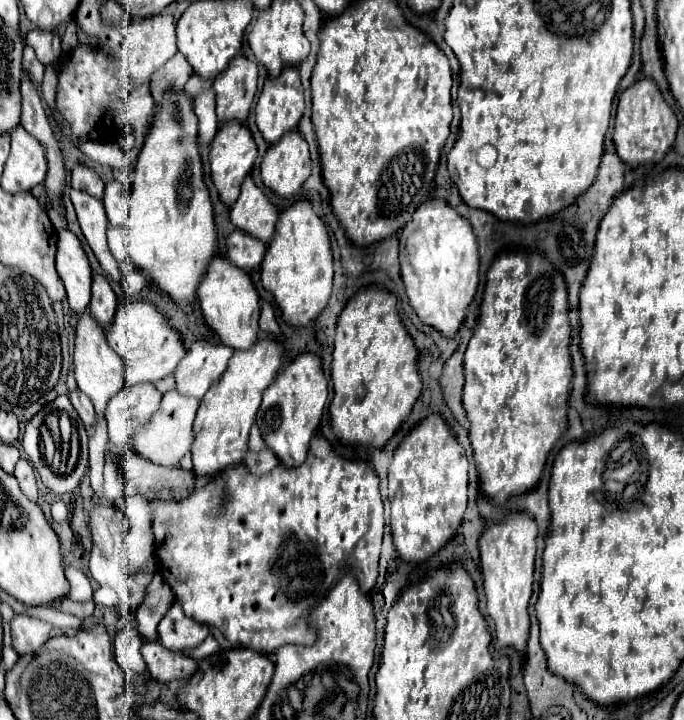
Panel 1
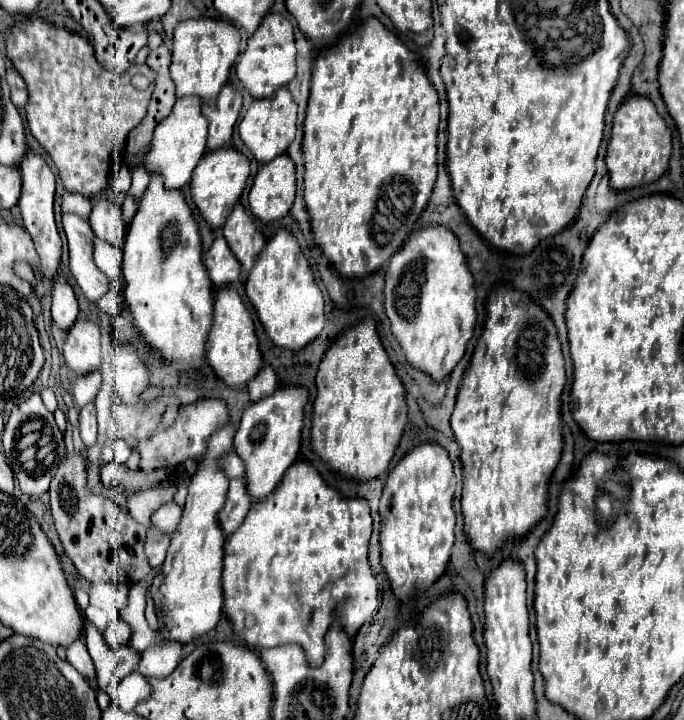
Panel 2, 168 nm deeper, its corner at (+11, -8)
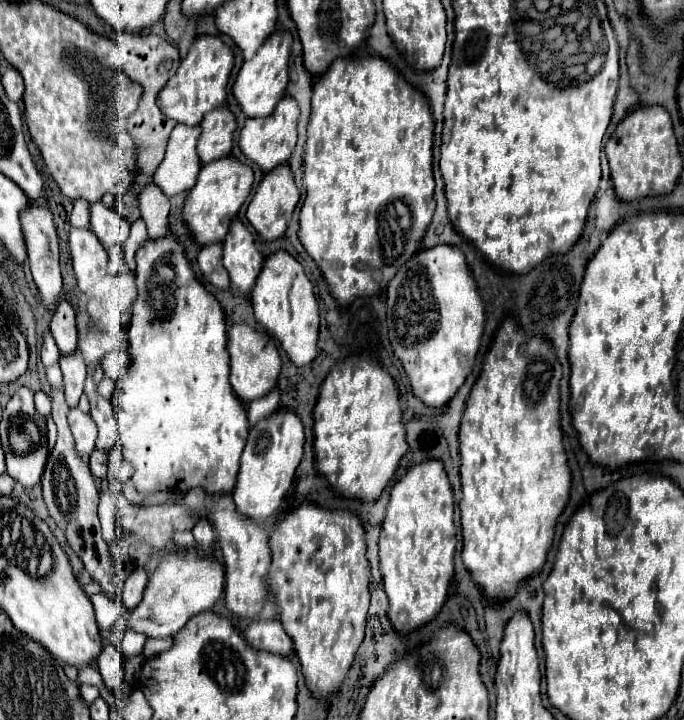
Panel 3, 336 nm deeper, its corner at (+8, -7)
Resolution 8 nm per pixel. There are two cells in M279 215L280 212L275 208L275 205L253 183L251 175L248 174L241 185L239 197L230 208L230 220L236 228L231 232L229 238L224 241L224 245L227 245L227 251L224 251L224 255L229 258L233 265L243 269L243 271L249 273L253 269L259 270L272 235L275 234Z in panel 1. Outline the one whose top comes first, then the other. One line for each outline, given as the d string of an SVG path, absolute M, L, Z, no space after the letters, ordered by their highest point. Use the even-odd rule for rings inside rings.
M248 174L241 185L239 197L230 208L230 220L234 227L269 244L279 215L275 205Z
M237 228L224 241L224 245L227 245L224 255L229 261L248 273L253 269L259 270L268 247L265 242Z

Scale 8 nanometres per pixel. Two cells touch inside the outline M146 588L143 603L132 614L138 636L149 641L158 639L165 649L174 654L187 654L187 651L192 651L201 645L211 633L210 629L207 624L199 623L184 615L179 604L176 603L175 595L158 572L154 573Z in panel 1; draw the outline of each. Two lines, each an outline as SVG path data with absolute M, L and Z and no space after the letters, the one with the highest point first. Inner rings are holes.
M158 572L154 573L146 588L143 603L133 612L132 617L138 636L154 641L158 639L159 622L167 611L171 610L176 600L170 587Z
M176 602L158 625L159 643L174 654L187 654L201 645L209 633L207 624L184 615Z

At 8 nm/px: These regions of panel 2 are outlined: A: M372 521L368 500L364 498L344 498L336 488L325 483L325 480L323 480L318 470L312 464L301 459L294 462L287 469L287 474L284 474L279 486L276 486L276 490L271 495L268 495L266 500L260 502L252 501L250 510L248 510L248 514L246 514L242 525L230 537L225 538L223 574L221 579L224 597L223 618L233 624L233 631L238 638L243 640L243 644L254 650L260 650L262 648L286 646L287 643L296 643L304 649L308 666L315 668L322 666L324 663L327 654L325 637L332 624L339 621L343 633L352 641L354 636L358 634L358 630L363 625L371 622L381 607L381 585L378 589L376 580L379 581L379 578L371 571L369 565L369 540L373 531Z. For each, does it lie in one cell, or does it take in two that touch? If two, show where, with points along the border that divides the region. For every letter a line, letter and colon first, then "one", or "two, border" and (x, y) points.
A: one

